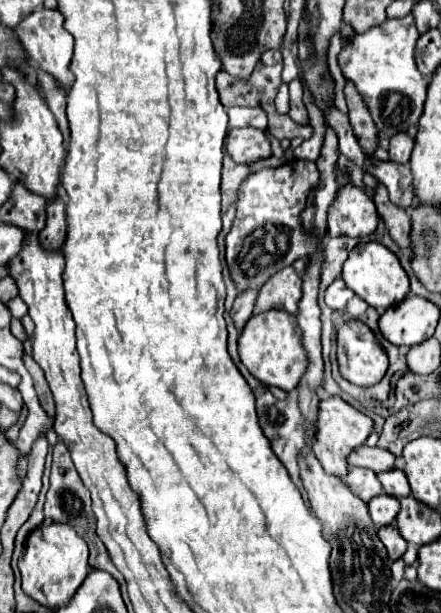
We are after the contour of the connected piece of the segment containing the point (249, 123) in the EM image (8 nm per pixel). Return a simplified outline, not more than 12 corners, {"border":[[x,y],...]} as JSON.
{"border":[[260,107],[228,109],[230,127],[264,131],[268,117]]}

